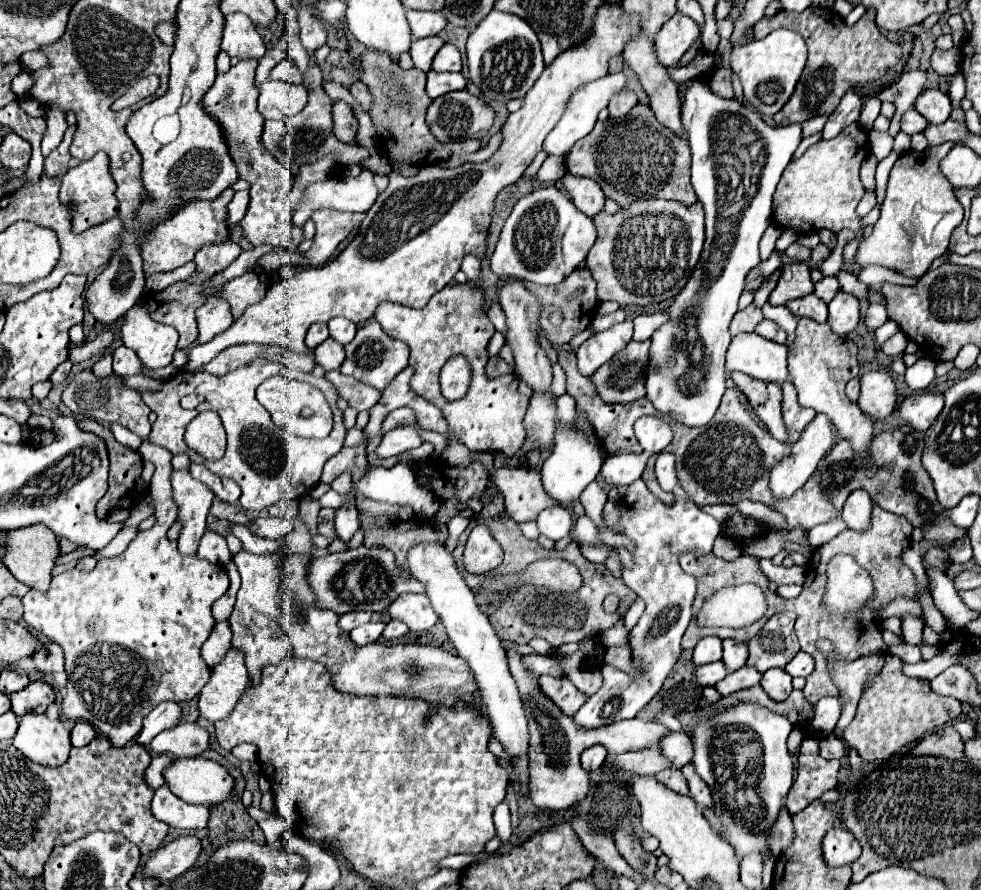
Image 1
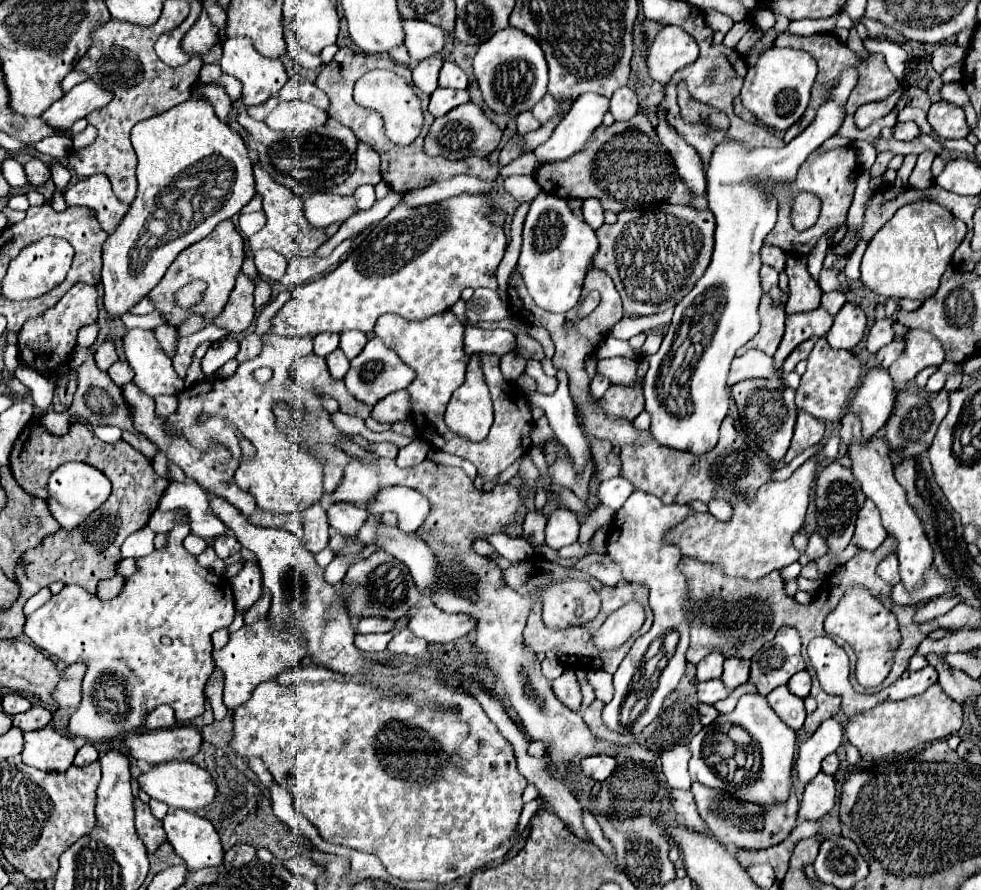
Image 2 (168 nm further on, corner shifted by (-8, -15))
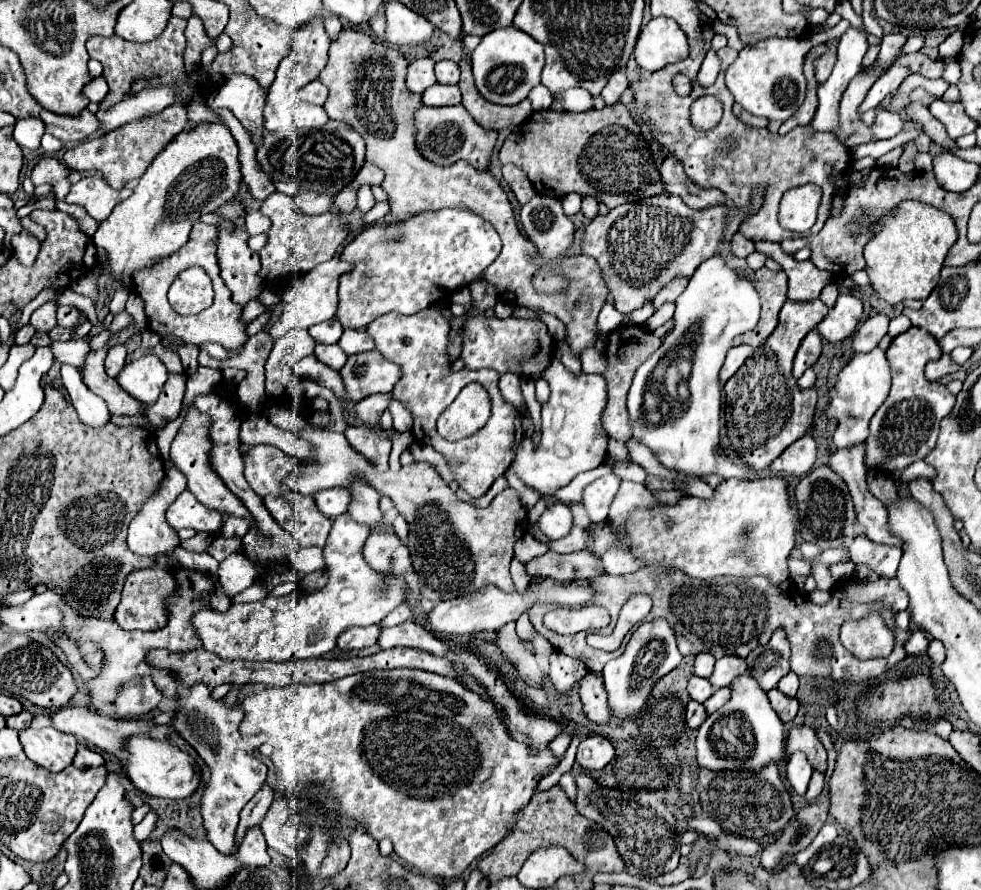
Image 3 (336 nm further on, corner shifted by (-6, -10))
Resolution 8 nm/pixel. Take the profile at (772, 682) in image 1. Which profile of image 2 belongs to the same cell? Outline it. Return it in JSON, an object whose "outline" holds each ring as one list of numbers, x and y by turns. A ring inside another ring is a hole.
{"outline":[[785,685,777,687,775,691,771,691,767,695,767,703,771,705,771,709,791,727,791,729,801,729,803,721,805,721,805,705,803,699,793,695]]}

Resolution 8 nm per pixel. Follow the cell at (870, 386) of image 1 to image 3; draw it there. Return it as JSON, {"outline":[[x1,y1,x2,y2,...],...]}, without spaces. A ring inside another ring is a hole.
{"outline":[[873,348,867,354,853,354,849,364,839,372,837,382,829,392,829,402,825,408,827,420,831,418,837,420,837,428,833,432,833,446,837,450,865,442,865,438,869,436,869,420,873,418,877,408,885,402,889,388,891,388,889,364,881,348]]}

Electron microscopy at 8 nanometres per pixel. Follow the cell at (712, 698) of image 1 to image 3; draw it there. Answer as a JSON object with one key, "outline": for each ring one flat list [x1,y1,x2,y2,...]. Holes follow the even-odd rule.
{"outline":[[689,702,687,704,687,726,689,728,699,728,707,718,707,712,703,708,703,704,697,704,697,702]]}

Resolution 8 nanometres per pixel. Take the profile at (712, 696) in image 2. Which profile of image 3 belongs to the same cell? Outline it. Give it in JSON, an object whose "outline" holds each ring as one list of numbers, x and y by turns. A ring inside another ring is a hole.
{"outline":[[691,676,691,678,689,678,689,684,687,684,687,692,689,692,691,700,695,700,695,702,705,702,715,690,713,690,713,686,709,684,709,680,699,678,699,676]]}

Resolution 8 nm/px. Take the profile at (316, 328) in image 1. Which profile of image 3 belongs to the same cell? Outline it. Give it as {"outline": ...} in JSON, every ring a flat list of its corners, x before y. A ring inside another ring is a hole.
{"outline":[[331,318,331,320,325,320,321,324,311,326,309,334,319,344,337,344,343,334,343,326,341,326,341,322,335,322,335,318]]}

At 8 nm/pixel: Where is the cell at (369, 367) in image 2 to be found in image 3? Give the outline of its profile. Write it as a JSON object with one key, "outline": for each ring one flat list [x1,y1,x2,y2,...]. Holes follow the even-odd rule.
{"outline":[[363,352,349,356,341,368,349,402,359,402,377,392,391,392,401,376,401,368,381,352]]}

